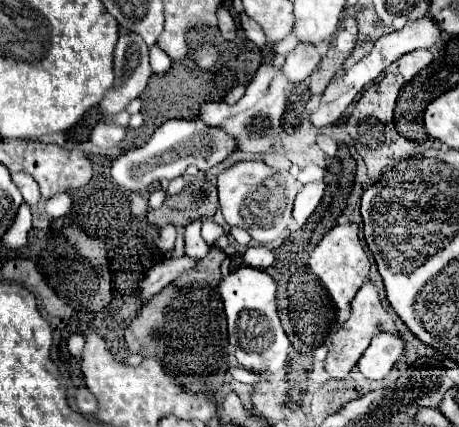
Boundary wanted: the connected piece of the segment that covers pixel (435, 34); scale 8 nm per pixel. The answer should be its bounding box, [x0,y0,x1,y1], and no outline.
[311,17,441,127]

